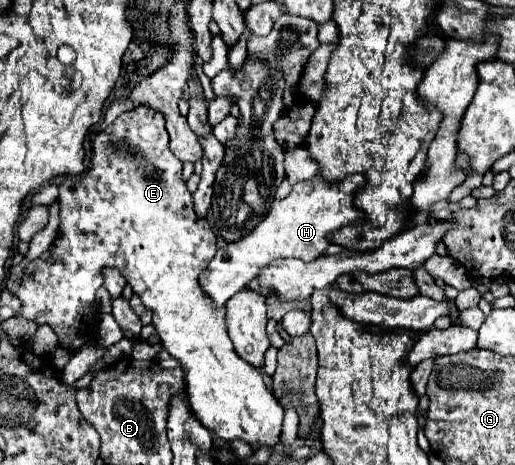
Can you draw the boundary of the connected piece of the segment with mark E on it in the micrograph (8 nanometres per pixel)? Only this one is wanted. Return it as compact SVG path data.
M135 107L133 111L119 115L109 131L111 139L97 139L93 143L93 167L85 171L77 183L59 185L59 233L49 251L29 261L25 267L23 283L17 291L17 297L23 303L19 315L33 319L39 325L51 325L61 347L69 349L69 353L79 351L95 337L97 311L93 305L95 293L103 285L101 269L117 267L125 275L127 283L131 283L133 291L141 297L143 305L153 311L153 325L163 347L179 359L187 383L189 403L203 427L227 443L237 437L251 445L277 445L283 423L283 407L271 391L267 391L261 373L235 353L227 327L223 325L225 309L215 309L215 305L211 305L207 295L199 289L197 277L217 251L217 235L209 221L199 219L195 213L193 193L189 193L181 177L183 163L169 149L169 133L165 129L163 115L147 107Z

